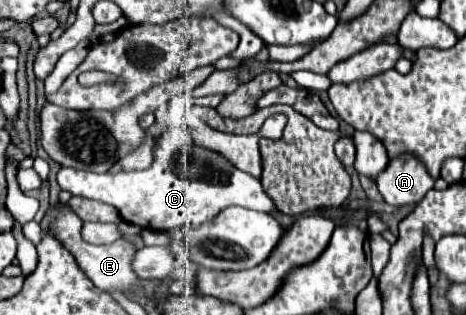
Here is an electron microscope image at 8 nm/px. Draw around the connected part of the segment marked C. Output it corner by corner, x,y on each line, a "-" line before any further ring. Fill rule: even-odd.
168,128
154,146
152,166
136,172
82,172
60,168
58,184
72,196
82,196
110,204
118,210
122,220
148,230
180,228
188,222
190,228
214,218
226,206
244,206
258,212
276,210
270,196
262,190
260,180
238,170
234,164
214,150
202,148
182,132

